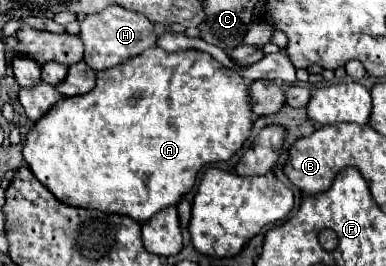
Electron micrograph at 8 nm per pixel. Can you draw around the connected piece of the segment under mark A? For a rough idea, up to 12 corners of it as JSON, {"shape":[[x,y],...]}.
{"shape":[[159,46],[27,134],[59,202],[143,224],[229,160],[249,84]]}

